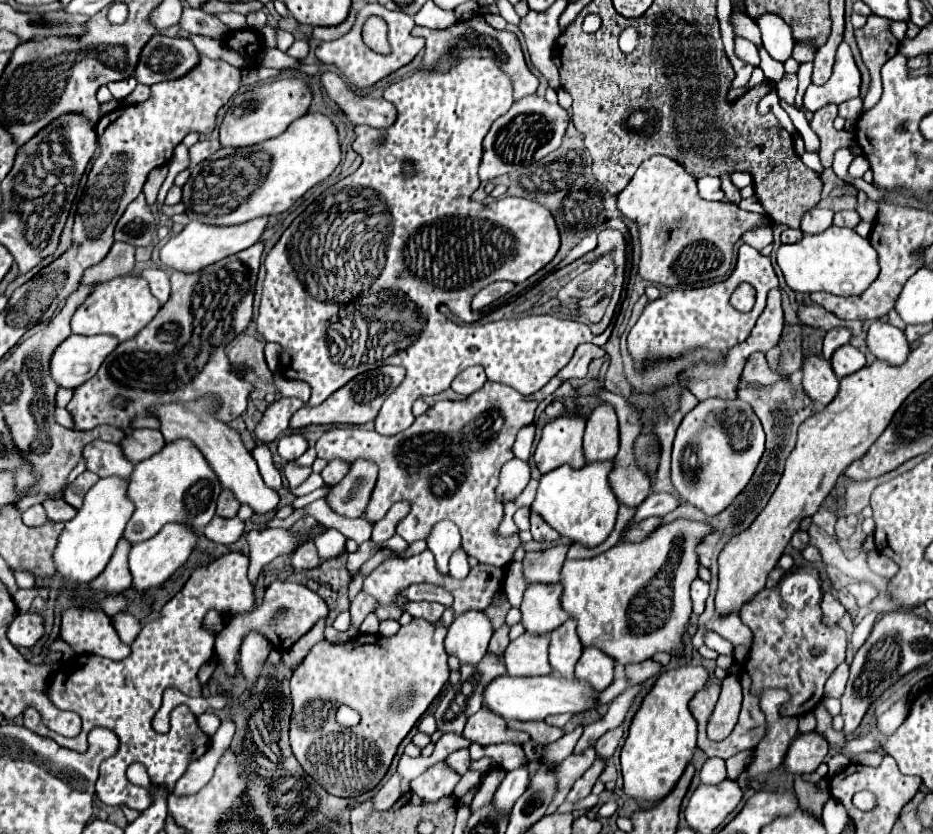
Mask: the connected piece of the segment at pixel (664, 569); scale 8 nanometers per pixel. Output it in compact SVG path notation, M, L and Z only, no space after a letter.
M676 519L672 523L664 523L642 543L622 541L612 549L580 561L566 561L560 571L562 585L562 609L578 621L578 637L582 647L596 647L610 655L616 663L642 663L650 659L658 651L680 651L682 649L682 633L692 613L690 599L690 583L698 575L698 557L696 545L708 535L710 527L698 521Z

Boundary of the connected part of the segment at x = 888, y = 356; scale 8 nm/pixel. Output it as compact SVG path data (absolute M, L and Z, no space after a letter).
M874 321L870 325L866 345L878 361L886 361L890 365L902 365L910 349L904 331L884 321Z

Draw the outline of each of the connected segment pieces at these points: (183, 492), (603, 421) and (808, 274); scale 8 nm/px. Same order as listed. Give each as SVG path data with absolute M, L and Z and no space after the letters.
M178 439L166 443L160 453L140 461L134 467L134 473L130 475L126 497L134 503L136 509L124 529L124 539L128 539L132 545L146 541L168 523L180 523L188 525L194 531L200 531L214 517L216 499L220 491L222 487L214 471L208 467L204 455L196 451L190 441Z
M608 403L598 405L586 421L584 457L586 463L612 461L618 453L618 419L614 407Z
M828 227L818 235L804 235L800 243L780 245L776 253L778 267L784 273L786 285L798 293L826 291L832 295L860 295L880 273L876 249L866 237L860 237L848 227Z

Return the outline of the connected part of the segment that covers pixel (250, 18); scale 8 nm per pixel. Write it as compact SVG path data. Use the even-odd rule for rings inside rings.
M262 11L251 12L246 16L247 27L252 30L260 30L266 26L267 16Z

